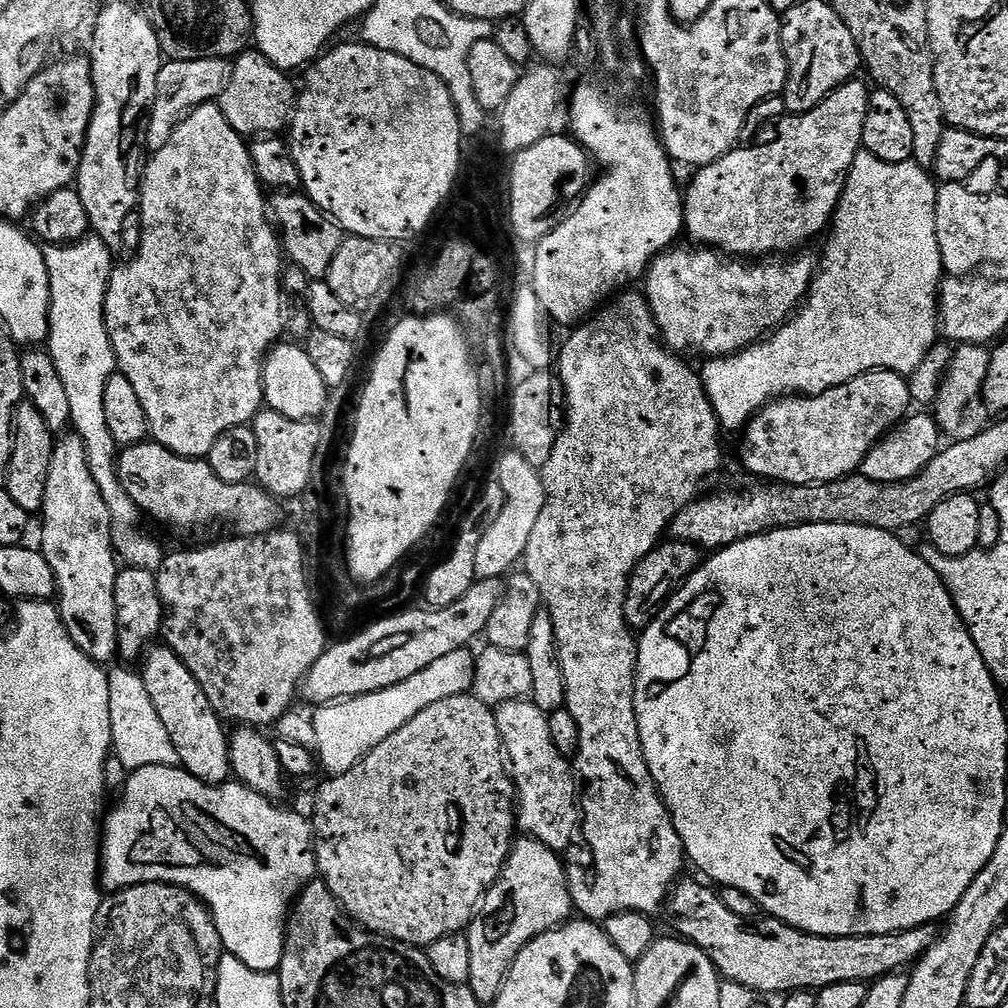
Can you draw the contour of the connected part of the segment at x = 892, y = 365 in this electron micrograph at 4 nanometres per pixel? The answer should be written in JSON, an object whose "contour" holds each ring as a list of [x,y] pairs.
{"contour":[[[863,150],[858,153],[848,175],[848,187],[840,195],[840,205],[832,217],[824,257],[819,257],[818,271],[804,303],[767,338],[733,356],[705,359],[704,368],[699,369],[721,429],[743,429],[761,408],[782,396],[817,396],[867,372],[899,372],[908,378],[922,366],[922,358],[942,332],[940,286],[946,273],[936,229],[937,191],[937,181],[921,164],[912,160],[891,164]]]}

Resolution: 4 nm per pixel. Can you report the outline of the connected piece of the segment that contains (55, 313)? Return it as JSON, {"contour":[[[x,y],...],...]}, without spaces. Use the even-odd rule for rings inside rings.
{"contour":[[[89,234],[74,244],[50,244],[43,249],[46,270],[50,278],[46,350],[52,355],[54,366],[58,366],[58,378],[62,378],[62,386],[66,389],[66,402],[70,402],[70,414],[72,415],[71,427],[74,429],[75,435],[82,438],[86,448],[86,462],[90,466],[90,474],[94,478],[94,482],[98,482],[98,490],[102,490],[102,498],[110,510],[112,546],[116,549],[116,555],[129,568],[141,568],[156,572],[160,563],[164,561],[165,549],[160,549],[160,544],[154,537],[147,536],[146,533],[136,529],[136,519],[141,519],[142,513],[130,498],[130,494],[126,494],[126,490],[118,478],[118,470],[116,469],[118,445],[110,434],[110,426],[106,426],[106,382],[110,382],[110,378],[118,369],[116,367],[116,355],[108,337],[106,318],[104,317],[106,290],[112,277],[114,259],[112,260],[112,252],[103,239],[107,240],[103,235]]]}

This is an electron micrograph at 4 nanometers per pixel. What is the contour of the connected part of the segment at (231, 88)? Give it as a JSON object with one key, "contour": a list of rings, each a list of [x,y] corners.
{"contour":[[[245,50],[235,57],[232,77],[221,87],[218,103],[226,122],[245,138],[280,134],[289,127],[298,99],[297,89],[288,81],[289,73],[274,66],[259,50]]]}

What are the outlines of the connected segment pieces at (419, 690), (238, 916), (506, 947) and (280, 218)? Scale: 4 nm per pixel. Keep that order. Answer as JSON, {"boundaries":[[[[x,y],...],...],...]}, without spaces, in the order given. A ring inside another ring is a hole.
{"boundaries":[[[[471,647],[454,650],[454,654],[438,658],[438,662],[414,674],[414,678],[406,678],[406,682],[398,682],[380,692],[317,707],[311,717],[319,763],[332,768],[332,776],[346,774],[346,770],[353,768],[367,752],[374,750],[378,742],[386,742],[394,730],[402,730],[402,726],[406,726],[414,714],[426,710],[426,706],[434,706],[434,702],[442,702],[442,698],[465,695],[475,682],[477,657],[472,651]]],[[[148,765],[139,768],[129,775],[119,789],[120,801],[107,813],[102,824],[102,855],[100,857],[100,883],[108,890],[123,890],[133,888],[136,884],[173,884],[179,888],[187,888],[195,896],[208,905],[209,912],[216,919],[218,932],[224,943],[227,955],[238,958],[250,970],[257,974],[272,974],[279,969],[284,953],[284,934],[288,927],[288,917],[292,905],[300,891],[312,880],[317,879],[316,844],[314,833],[307,815],[295,812],[292,808],[283,808],[283,803],[269,800],[267,796],[260,796],[239,782],[225,782],[222,784],[207,784],[184,768],[170,765]]],[[[535,838],[517,839],[504,873],[484,895],[476,916],[466,929],[470,942],[470,979],[467,985],[474,998],[486,1006],[495,1005],[513,962],[536,936],[552,932],[574,916],[574,892],[568,889],[568,872],[561,853],[547,848]]],[[[284,190],[279,194],[273,195],[270,200],[270,216],[278,229],[278,235],[281,245],[284,249],[284,255],[290,261],[291,267],[302,270],[307,274],[309,281],[325,279],[330,270],[330,262],[334,262],[334,254],[342,246],[346,239],[346,233],[332,217],[324,213],[313,200],[301,194],[296,190]]]]}

